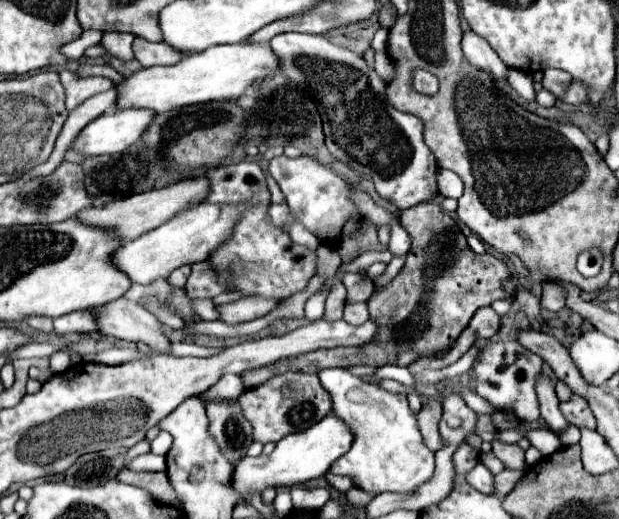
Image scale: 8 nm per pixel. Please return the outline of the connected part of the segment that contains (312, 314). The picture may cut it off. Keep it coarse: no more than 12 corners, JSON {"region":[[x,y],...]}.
{"region":[[314,293],[306,301],[306,319],[324,317],[326,295]]}

